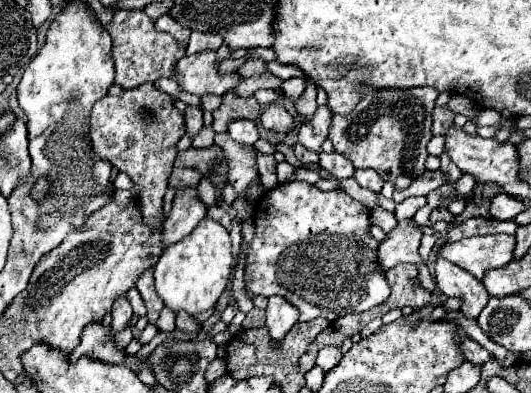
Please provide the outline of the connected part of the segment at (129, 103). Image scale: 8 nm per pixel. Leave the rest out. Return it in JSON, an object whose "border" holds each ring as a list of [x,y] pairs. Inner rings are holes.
{"border":[[[141,84],[137,88],[125,90],[123,96],[105,96],[93,106],[89,126],[93,150],[101,158],[113,162],[113,168],[127,172],[129,178],[141,188],[139,206],[143,212],[143,222],[157,228],[159,222],[163,222],[163,196],[173,160],[177,156],[175,144],[185,134],[185,120],[171,104],[171,96],[157,90],[153,84]],[[141,110],[153,112],[157,122],[151,126],[143,124],[139,116]]]}

